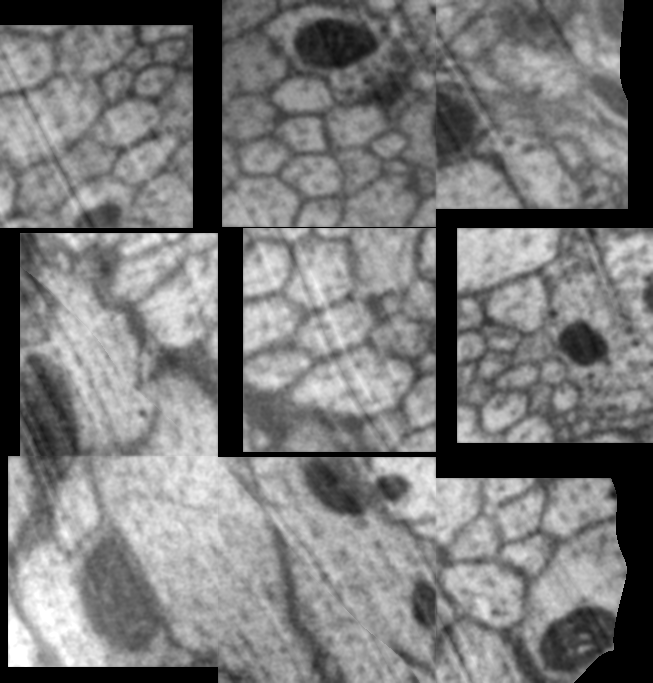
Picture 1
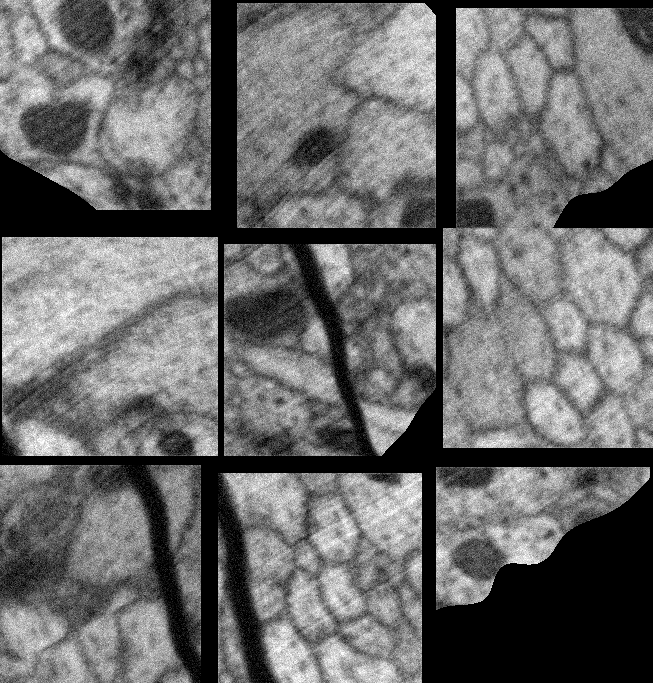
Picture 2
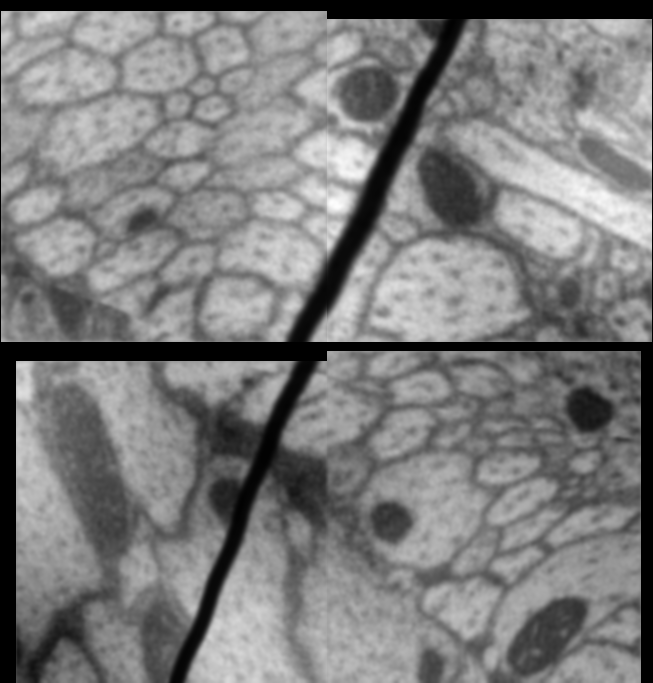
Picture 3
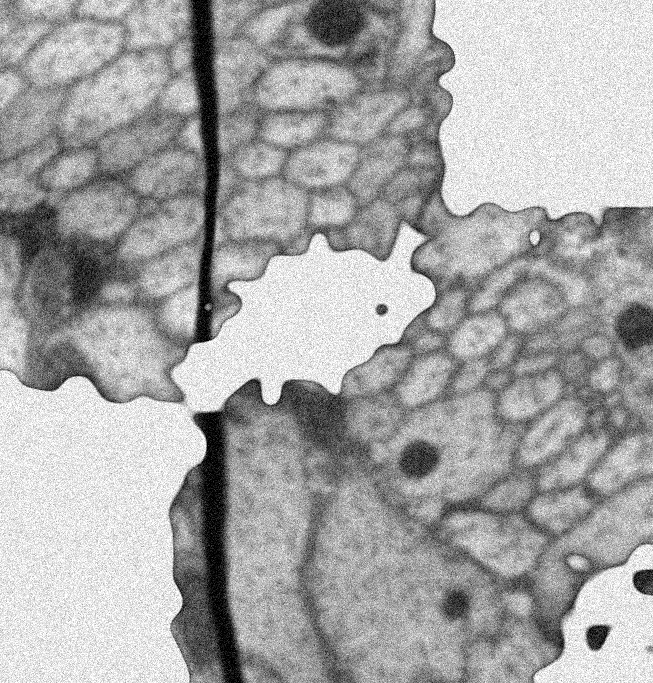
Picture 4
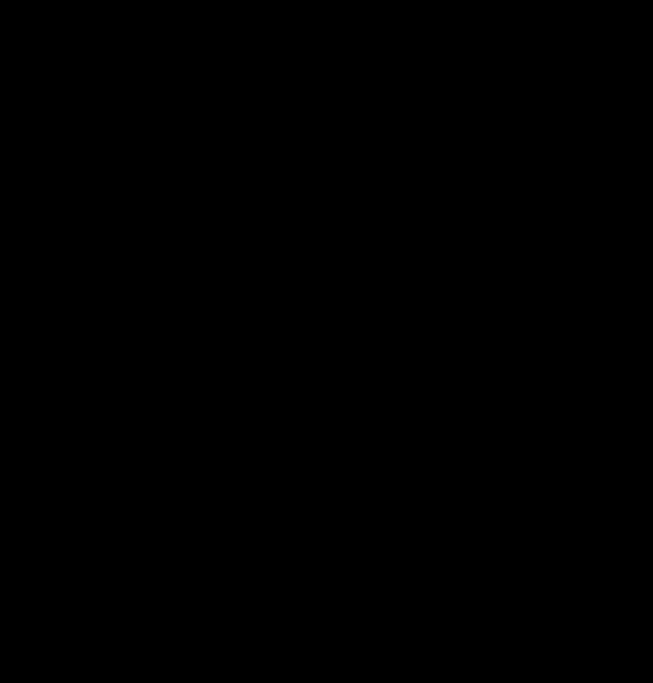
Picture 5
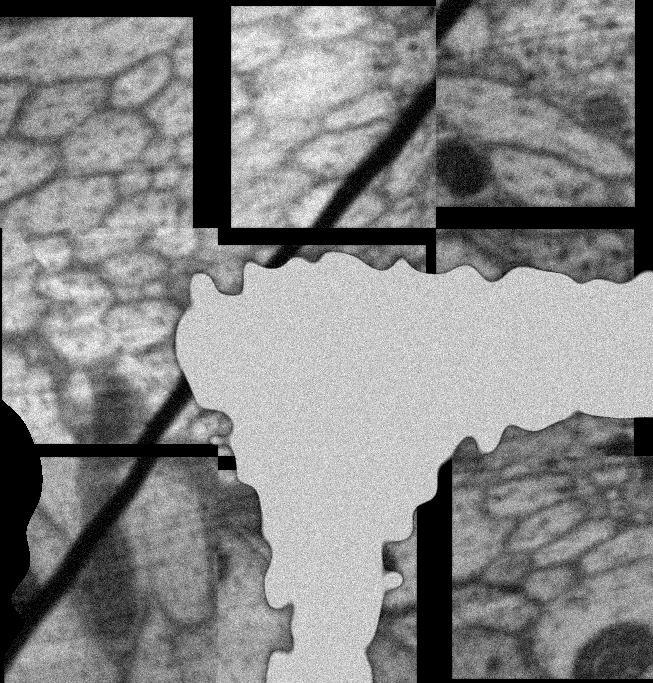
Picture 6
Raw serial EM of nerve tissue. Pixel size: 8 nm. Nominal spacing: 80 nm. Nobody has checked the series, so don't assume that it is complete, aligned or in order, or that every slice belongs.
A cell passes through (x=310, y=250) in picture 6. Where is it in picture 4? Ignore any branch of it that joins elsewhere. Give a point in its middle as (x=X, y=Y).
(x=359, y=121)

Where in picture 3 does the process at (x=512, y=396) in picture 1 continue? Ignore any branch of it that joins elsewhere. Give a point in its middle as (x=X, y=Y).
(x=501, y=468)

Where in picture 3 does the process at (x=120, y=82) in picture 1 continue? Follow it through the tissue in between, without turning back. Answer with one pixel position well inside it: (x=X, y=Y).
(x=177, y=106)

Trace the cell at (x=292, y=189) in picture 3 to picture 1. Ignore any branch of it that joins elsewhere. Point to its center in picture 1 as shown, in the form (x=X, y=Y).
(x=304, y=135)

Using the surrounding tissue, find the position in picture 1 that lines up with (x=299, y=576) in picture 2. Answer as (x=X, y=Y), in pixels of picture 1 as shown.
(x=427, y=350)

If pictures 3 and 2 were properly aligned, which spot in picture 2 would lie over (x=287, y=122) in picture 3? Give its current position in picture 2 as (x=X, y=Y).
(x=495, y=392)

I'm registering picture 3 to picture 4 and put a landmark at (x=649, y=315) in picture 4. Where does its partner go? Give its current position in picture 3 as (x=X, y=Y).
(x=601, y=412)

